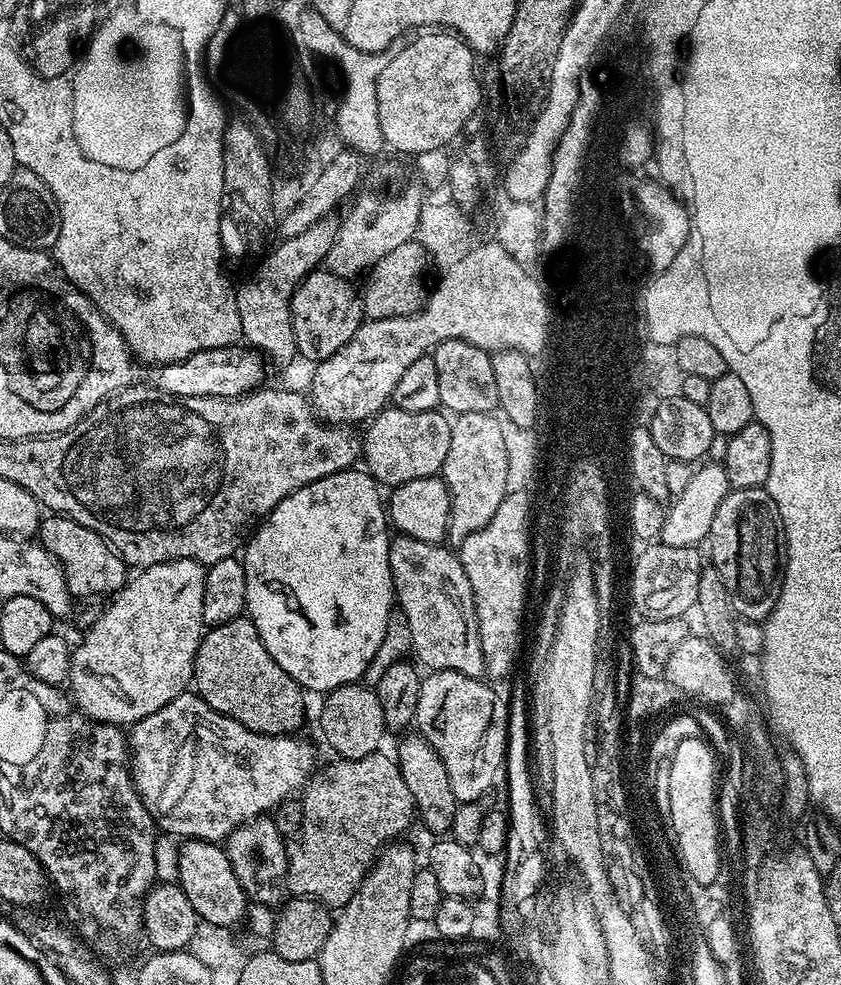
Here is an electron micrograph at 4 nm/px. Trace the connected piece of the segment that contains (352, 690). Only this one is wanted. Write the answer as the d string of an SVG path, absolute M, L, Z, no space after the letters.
M363 683L343 684L334 691L323 697L324 705L320 708L320 728L324 731L324 740L336 751L335 755L342 760L353 760L354 758L366 758L366 754L381 751L386 735L384 727L384 715L382 714L382 702L378 694Z

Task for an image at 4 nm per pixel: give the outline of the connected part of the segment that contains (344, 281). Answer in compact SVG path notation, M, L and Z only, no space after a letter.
M317 270L308 275L292 295L292 325L294 326L294 342L297 353L311 362L319 362L330 358L330 354L338 354L350 338L359 330L366 317L361 297L357 289L352 289L351 279L339 276L327 270Z

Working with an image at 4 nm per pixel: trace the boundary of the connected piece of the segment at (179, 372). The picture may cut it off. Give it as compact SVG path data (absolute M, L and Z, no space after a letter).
M251 346L198 350L198 354L190 354L190 358L185 360L153 367L150 384L151 387L166 394L174 394L182 398L242 396L257 391L265 383L264 364L266 365L265 357Z

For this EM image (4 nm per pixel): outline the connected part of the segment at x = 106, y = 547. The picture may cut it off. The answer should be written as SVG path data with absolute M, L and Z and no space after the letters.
M52 514L41 519L38 540L56 557L64 569L66 586L73 597L103 597L104 592L115 594L124 587L126 565L116 555L116 549L107 540L103 540L97 532L82 526L78 521L70 519L69 516Z

